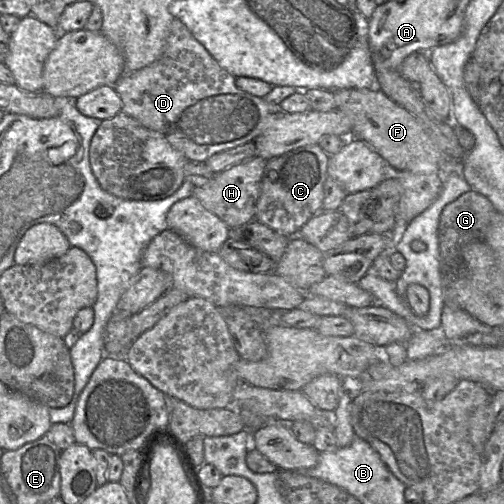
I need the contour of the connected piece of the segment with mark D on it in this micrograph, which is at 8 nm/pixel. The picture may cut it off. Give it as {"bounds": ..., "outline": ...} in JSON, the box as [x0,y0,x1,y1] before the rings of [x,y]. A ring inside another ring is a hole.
{"bounds":[114,18,279,163],"outline":[[[173,18],[162,55],[150,65],[123,75],[114,85],[127,116],[147,129],[161,133],[169,144],[193,162],[204,163],[209,157],[253,142],[262,132],[266,118],[279,106],[252,96],[235,85],[235,77],[221,68],[187,27]]]}

